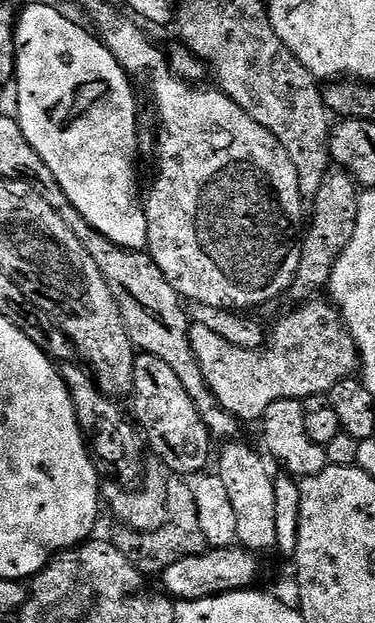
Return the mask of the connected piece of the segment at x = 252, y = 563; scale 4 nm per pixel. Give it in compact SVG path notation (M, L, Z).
M241 545L206 549L201 553L185 555L170 563L162 570L160 580L168 594L175 600L208 598L213 595L226 594L229 591L243 591L253 588L258 579L259 556Z

